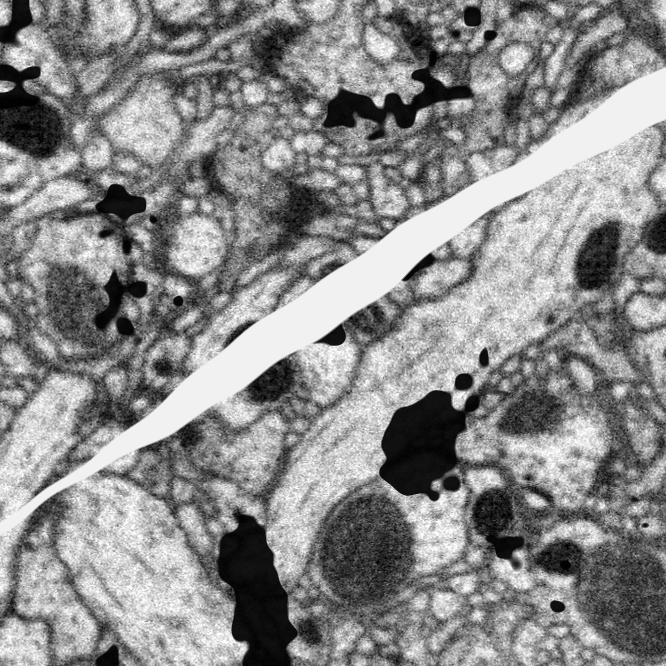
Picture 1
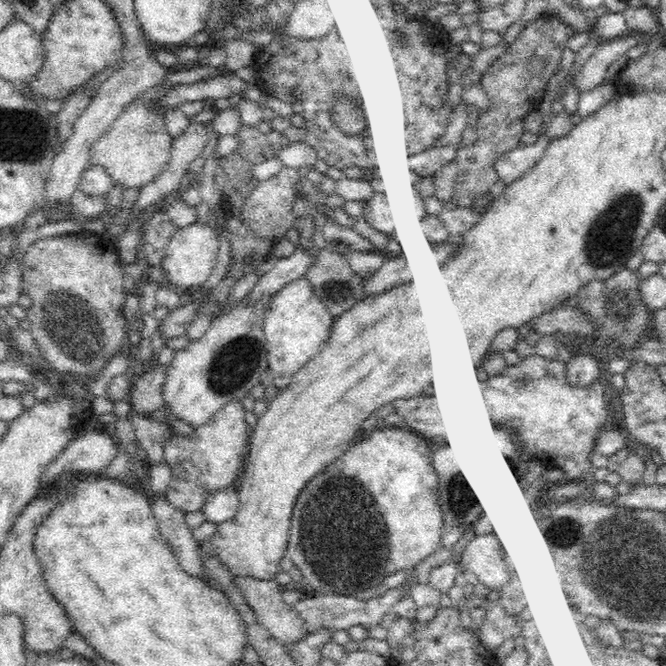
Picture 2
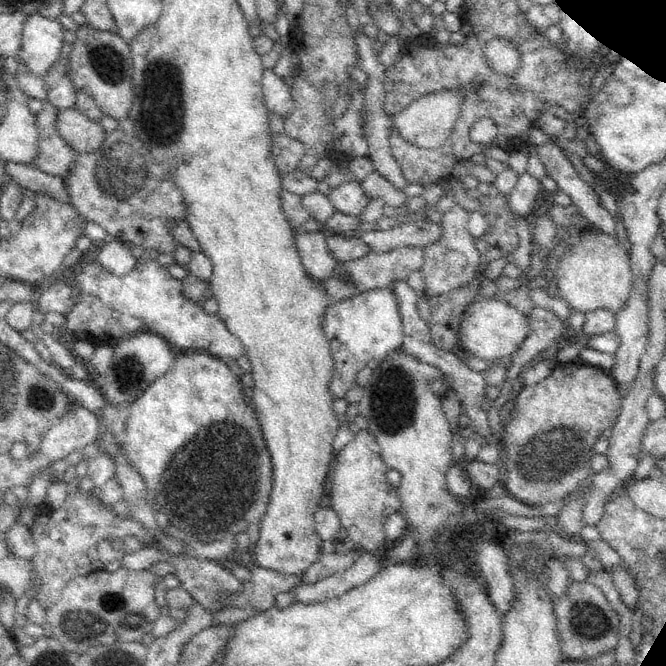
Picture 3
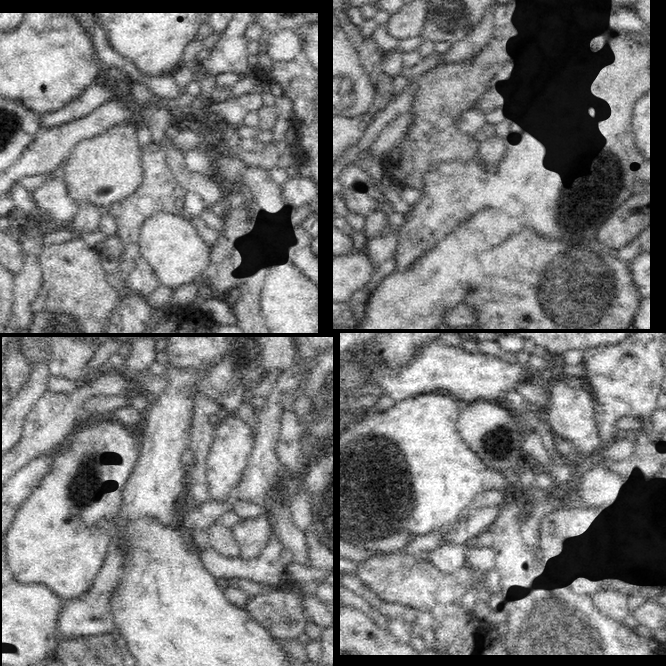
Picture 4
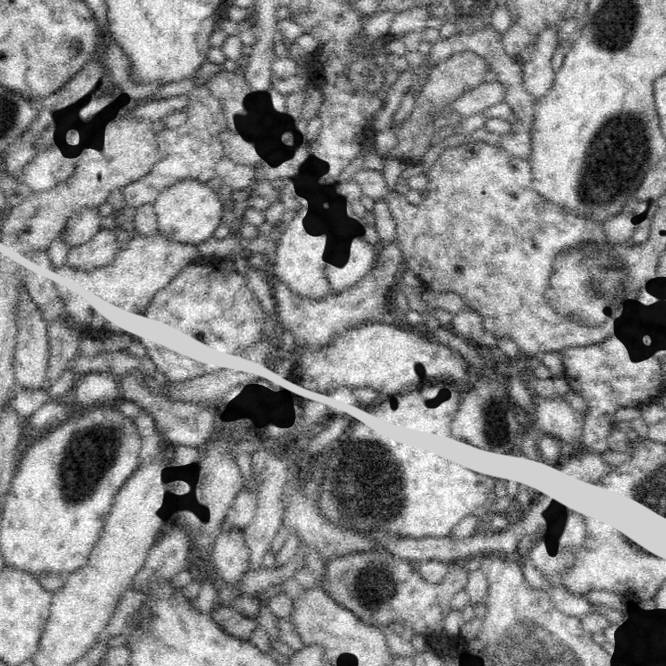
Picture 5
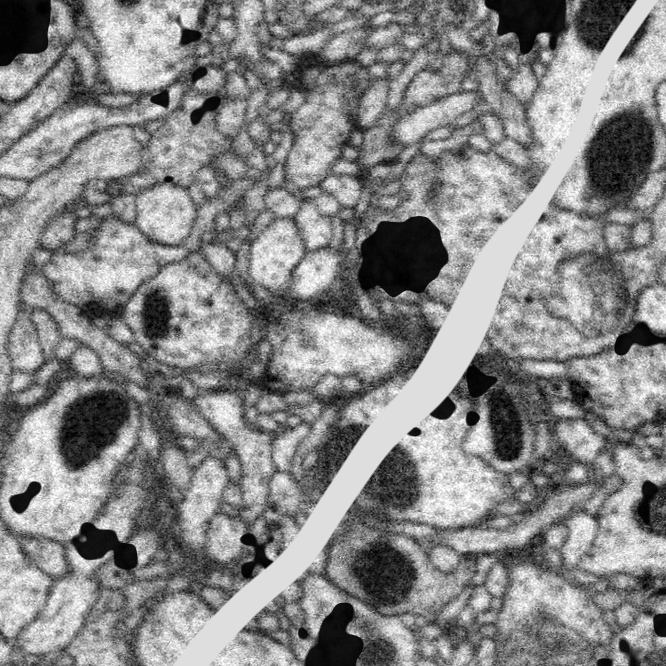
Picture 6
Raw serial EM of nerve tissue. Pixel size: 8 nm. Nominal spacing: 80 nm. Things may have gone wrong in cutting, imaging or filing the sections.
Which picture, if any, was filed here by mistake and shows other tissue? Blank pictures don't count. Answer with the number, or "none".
none

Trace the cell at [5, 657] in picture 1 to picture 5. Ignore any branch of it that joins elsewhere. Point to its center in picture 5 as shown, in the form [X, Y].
[7, 623]

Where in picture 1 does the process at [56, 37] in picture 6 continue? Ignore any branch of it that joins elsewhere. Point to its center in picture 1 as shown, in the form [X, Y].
[112, 16]

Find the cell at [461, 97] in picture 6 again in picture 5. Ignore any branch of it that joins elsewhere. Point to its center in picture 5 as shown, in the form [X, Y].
[488, 96]

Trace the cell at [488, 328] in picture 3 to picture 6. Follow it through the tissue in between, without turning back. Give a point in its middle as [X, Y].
[165, 213]

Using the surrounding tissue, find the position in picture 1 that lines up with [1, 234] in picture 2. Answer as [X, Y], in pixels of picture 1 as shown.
[7, 211]

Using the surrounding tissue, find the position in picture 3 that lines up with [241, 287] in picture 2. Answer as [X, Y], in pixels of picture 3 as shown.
[428, 333]

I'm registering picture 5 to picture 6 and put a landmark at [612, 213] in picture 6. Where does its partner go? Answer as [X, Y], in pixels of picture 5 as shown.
[610, 206]

